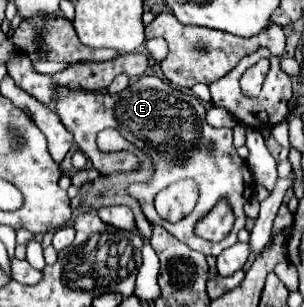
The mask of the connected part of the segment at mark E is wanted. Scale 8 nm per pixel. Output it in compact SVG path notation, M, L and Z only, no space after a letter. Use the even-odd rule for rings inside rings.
M141 76L139 86L129 86L119 96L107 96L107 92L97 92L97 94L81 92L81 90L69 92L67 88L57 88L55 110L61 118L61 122L67 126L67 130L71 130L79 150L91 158L93 168L99 172L107 172L113 166L113 164L107 164L107 158L105 158L107 154L95 146L97 134L105 128L119 130L123 138L137 144L153 158L153 164L155 164L153 180L149 184L139 184L139 186L129 188L129 190L133 190L131 194L143 204L143 212L149 222L161 224L177 240L181 240L183 244L191 246L197 252L203 252L205 256L217 256L225 248L229 248L237 242L237 232L241 228L245 228L245 224L247 224L243 206L245 206L245 202L249 202L253 198L255 182L253 182L253 176L251 176L245 160L239 158L237 150L233 148L231 130L209 126L205 122L203 102L199 102L199 98L195 98L191 92L173 88L157 76ZM209 142L215 144L213 152L207 150ZM181 178L193 178L199 184L199 202L189 216L179 220L179 224L171 224L155 212L153 198L159 190L167 188L169 184L181 180ZM223 196L235 208L235 228L231 230L231 234L225 240L221 240L217 244L197 238L193 234L195 222L201 216L205 216L217 204L217 200Z

